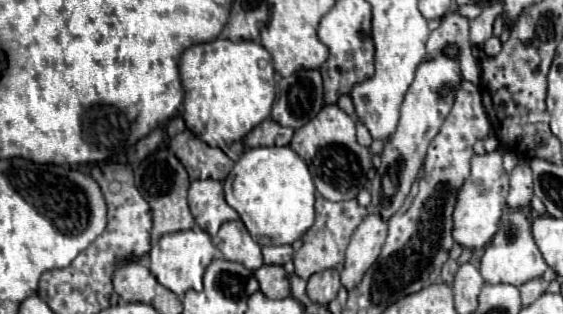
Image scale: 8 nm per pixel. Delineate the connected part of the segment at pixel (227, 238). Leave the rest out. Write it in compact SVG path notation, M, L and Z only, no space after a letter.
M241 220L225 222L217 234L217 248L223 252L225 260L239 262L249 270L263 266L261 246L251 238Z

